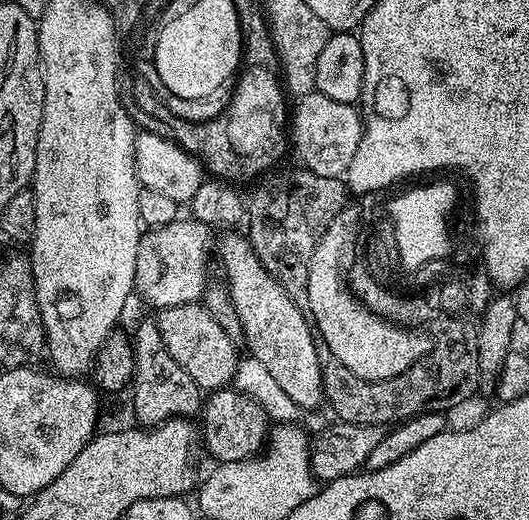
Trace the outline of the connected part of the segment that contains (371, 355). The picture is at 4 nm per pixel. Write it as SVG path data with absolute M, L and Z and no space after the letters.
M354 204L344 206L330 221L310 257L309 280L303 292L310 319L322 343L324 340L326 351L354 375L367 382L376 382L407 371L428 353L431 340L419 334L420 331L386 321L351 293L345 271L358 251L360 222L361 212Z

